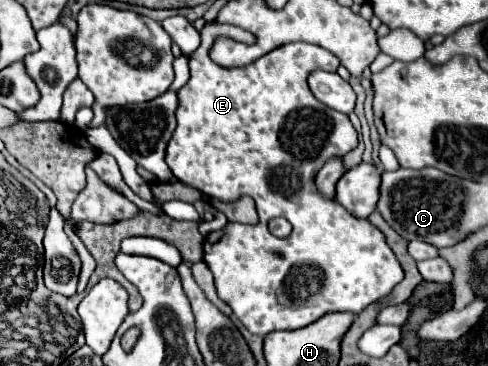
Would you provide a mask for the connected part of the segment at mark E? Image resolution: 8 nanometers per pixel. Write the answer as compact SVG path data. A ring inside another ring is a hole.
M217 20L213 22L207 22L203 26L203 30L199 32L201 34L201 46L187 56L189 60L189 68L191 68L191 78L189 82L179 90L179 106L177 106L177 128L167 144L167 156L165 156L165 162L167 166L171 168L173 176L189 186L197 186L199 192L204 193L208 197L216 198L225 203L230 203L238 200L240 197L247 195L255 200L257 204L257 214L259 214L259 222L257 224L227 224L223 230L215 230L211 232L209 236L205 236L205 244L203 244L203 262L209 266L209 270L213 272L213 278L215 278L215 288L217 288L217 294L223 302L227 302L233 310L233 314L243 322L243 326L251 332L251 334L257 334L257 336L265 336L273 330L297 330L297 328L305 328L309 324L313 324L315 320L319 320L321 316L329 314L329 312L353 312L353 314L359 314L365 306L373 304L375 300L383 298L385 294L389 294L393 290L395 284L401 282L403 278L403 270L395 258L395 254L391 252L391 248L387 246L383 234L369 222L369 220L357 220L353 218L341 204L337 204L335 200L325 200L317 188L315 188L315 174L317 170L321 168L321 164L325 164L327 160L331 160L333 156L345 156L347 152L351 152L355 146L357 146L357 132L351 124L351 120L343 114L343 112L337 112L337 110L331 110L329 106L321 104L315 100L315 96L311 94L309 86L307 86L307 76L313 72L313 70L337 70L339 66L339 60L337 56L333 56L329 50L323 50L319 46L313 46L313 44L305 44L305 42L295 42L295 44L285 44L285 46L279 46L277 50L271 50L269 54L261 56L257 62L245 66L245 68L221 68L217 66L211 58L209 58L209 48L213 44L213 40L217 36L225 36L237 40L239 42L254 43L256 38L250 32L237 28L233 24L217 24ZM275 216L285 216L291 226L293 226L293 232L291 236L287 238L277 238L269 232L267 228L267 222Z

